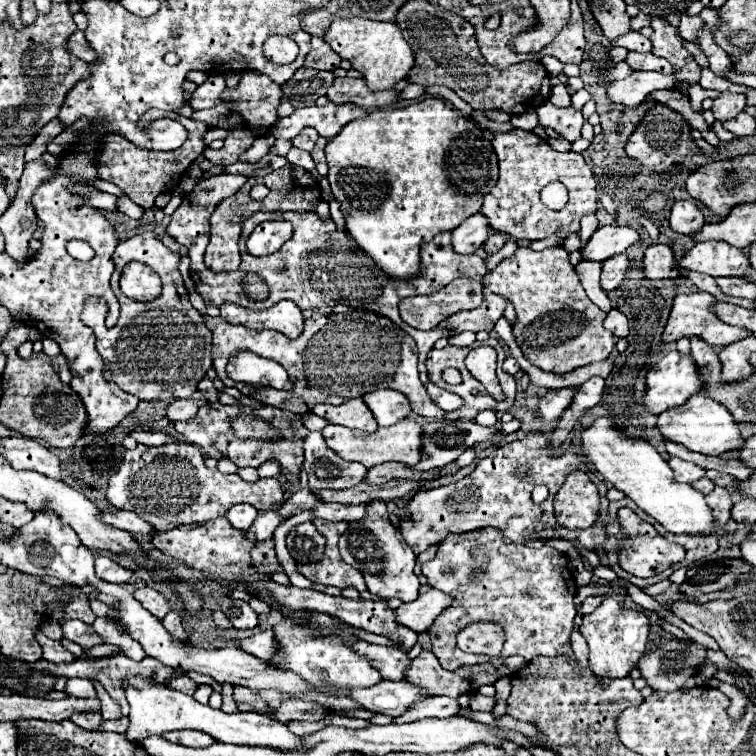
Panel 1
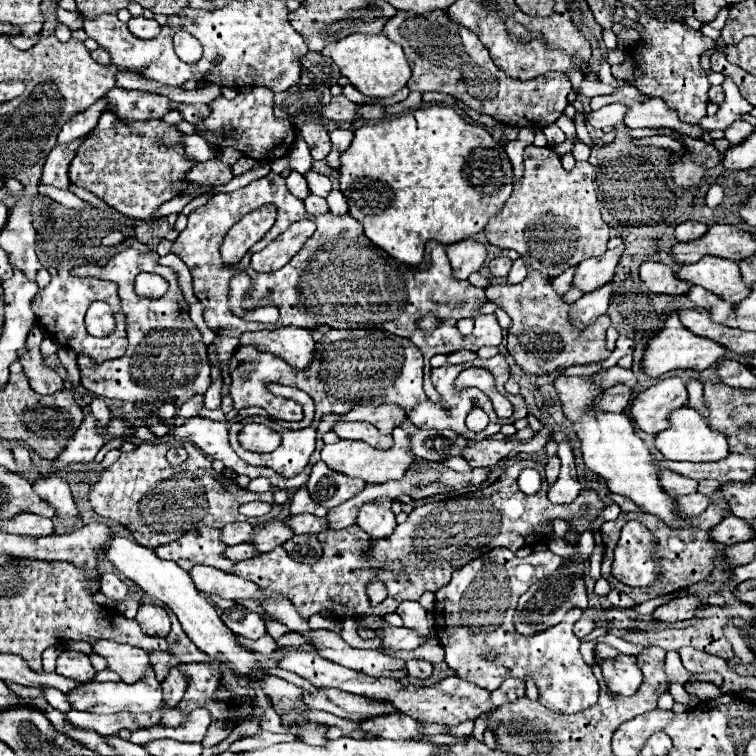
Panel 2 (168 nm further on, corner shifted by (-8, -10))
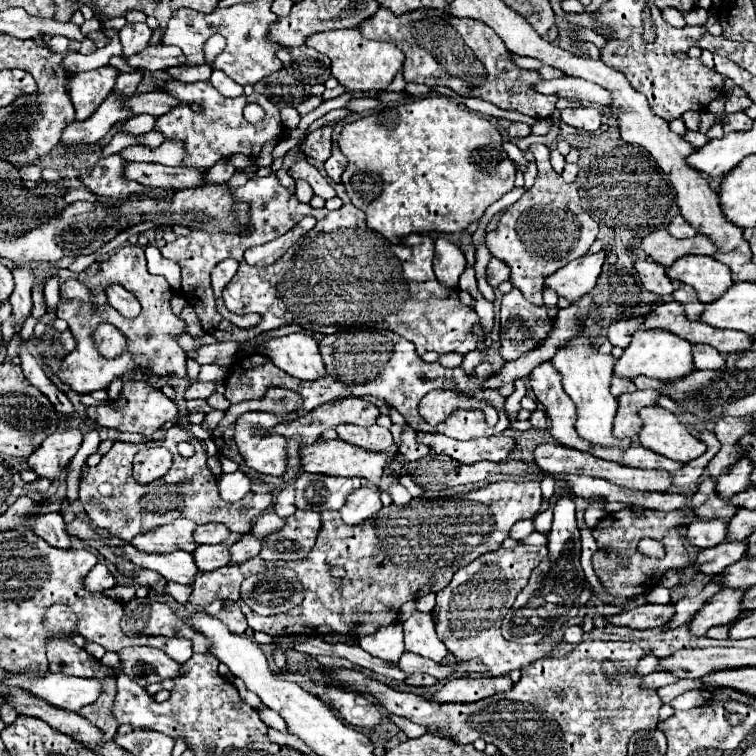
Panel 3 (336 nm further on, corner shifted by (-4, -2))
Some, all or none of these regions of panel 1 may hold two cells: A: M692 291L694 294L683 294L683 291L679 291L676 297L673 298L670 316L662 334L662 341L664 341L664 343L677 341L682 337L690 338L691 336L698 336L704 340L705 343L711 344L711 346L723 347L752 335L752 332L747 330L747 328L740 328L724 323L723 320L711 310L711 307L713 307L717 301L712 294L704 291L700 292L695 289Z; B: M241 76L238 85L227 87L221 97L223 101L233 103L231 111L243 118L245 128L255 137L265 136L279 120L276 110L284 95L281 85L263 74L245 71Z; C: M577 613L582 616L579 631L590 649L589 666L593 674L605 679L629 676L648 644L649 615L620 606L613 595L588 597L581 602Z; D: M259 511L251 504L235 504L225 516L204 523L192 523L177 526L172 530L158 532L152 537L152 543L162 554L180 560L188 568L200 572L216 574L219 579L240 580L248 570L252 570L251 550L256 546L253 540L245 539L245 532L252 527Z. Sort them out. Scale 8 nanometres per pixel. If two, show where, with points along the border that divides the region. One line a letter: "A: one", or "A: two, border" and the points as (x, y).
A: one
B: one
C: two, border (607, 597), (590, 612), (581, 615)
D: two, border (224, 517), (233, 527), (237, 527), (244, 533)

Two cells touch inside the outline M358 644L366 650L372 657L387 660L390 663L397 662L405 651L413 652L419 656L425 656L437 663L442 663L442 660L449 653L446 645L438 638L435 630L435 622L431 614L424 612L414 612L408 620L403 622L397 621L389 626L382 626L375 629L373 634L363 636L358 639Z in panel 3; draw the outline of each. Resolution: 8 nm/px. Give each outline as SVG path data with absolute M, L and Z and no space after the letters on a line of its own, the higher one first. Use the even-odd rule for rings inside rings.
M416 611L408 620L401 623L405 651L442 663L449 652L446 645L437 636L435 622L431 614Z
M397 621L389 626L377 628L373 634L359 638L358 644L372 657L390 663L397 662L405 652L403 625L401 621Z

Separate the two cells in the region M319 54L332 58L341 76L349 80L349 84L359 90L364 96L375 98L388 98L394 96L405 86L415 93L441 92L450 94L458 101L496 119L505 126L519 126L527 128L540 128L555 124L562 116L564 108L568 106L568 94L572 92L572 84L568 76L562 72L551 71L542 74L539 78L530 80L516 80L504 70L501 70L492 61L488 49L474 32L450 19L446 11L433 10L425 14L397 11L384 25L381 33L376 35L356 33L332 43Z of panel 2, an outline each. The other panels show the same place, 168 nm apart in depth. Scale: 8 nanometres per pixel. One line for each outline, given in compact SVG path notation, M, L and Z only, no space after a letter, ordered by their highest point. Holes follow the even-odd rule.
M397 11L381 33L402 47L412 77L407 87L415 93L441 92L496 119L505 126L540 128L555 124L568 106L572 84L562 72L551 71L539 78L516 80L492 61L488 49L474 32L450 19L446 11L425 14Z
M382 33L376 35L351 34L351 36L326 46L319 54L332 58L340 70L341 76L346 77L349 84L364 96L375 98L394 96L399 90L407 86L410 77L412 77L412 69L410 69L402 47L396 42L388 40L388 37Z

